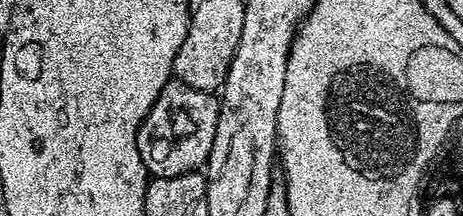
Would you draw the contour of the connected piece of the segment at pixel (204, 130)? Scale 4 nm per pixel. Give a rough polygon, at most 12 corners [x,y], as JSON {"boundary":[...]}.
{"boundary":[[168,82],[136,131],[149,176],[200,171],[218,129],[213,92]]}

